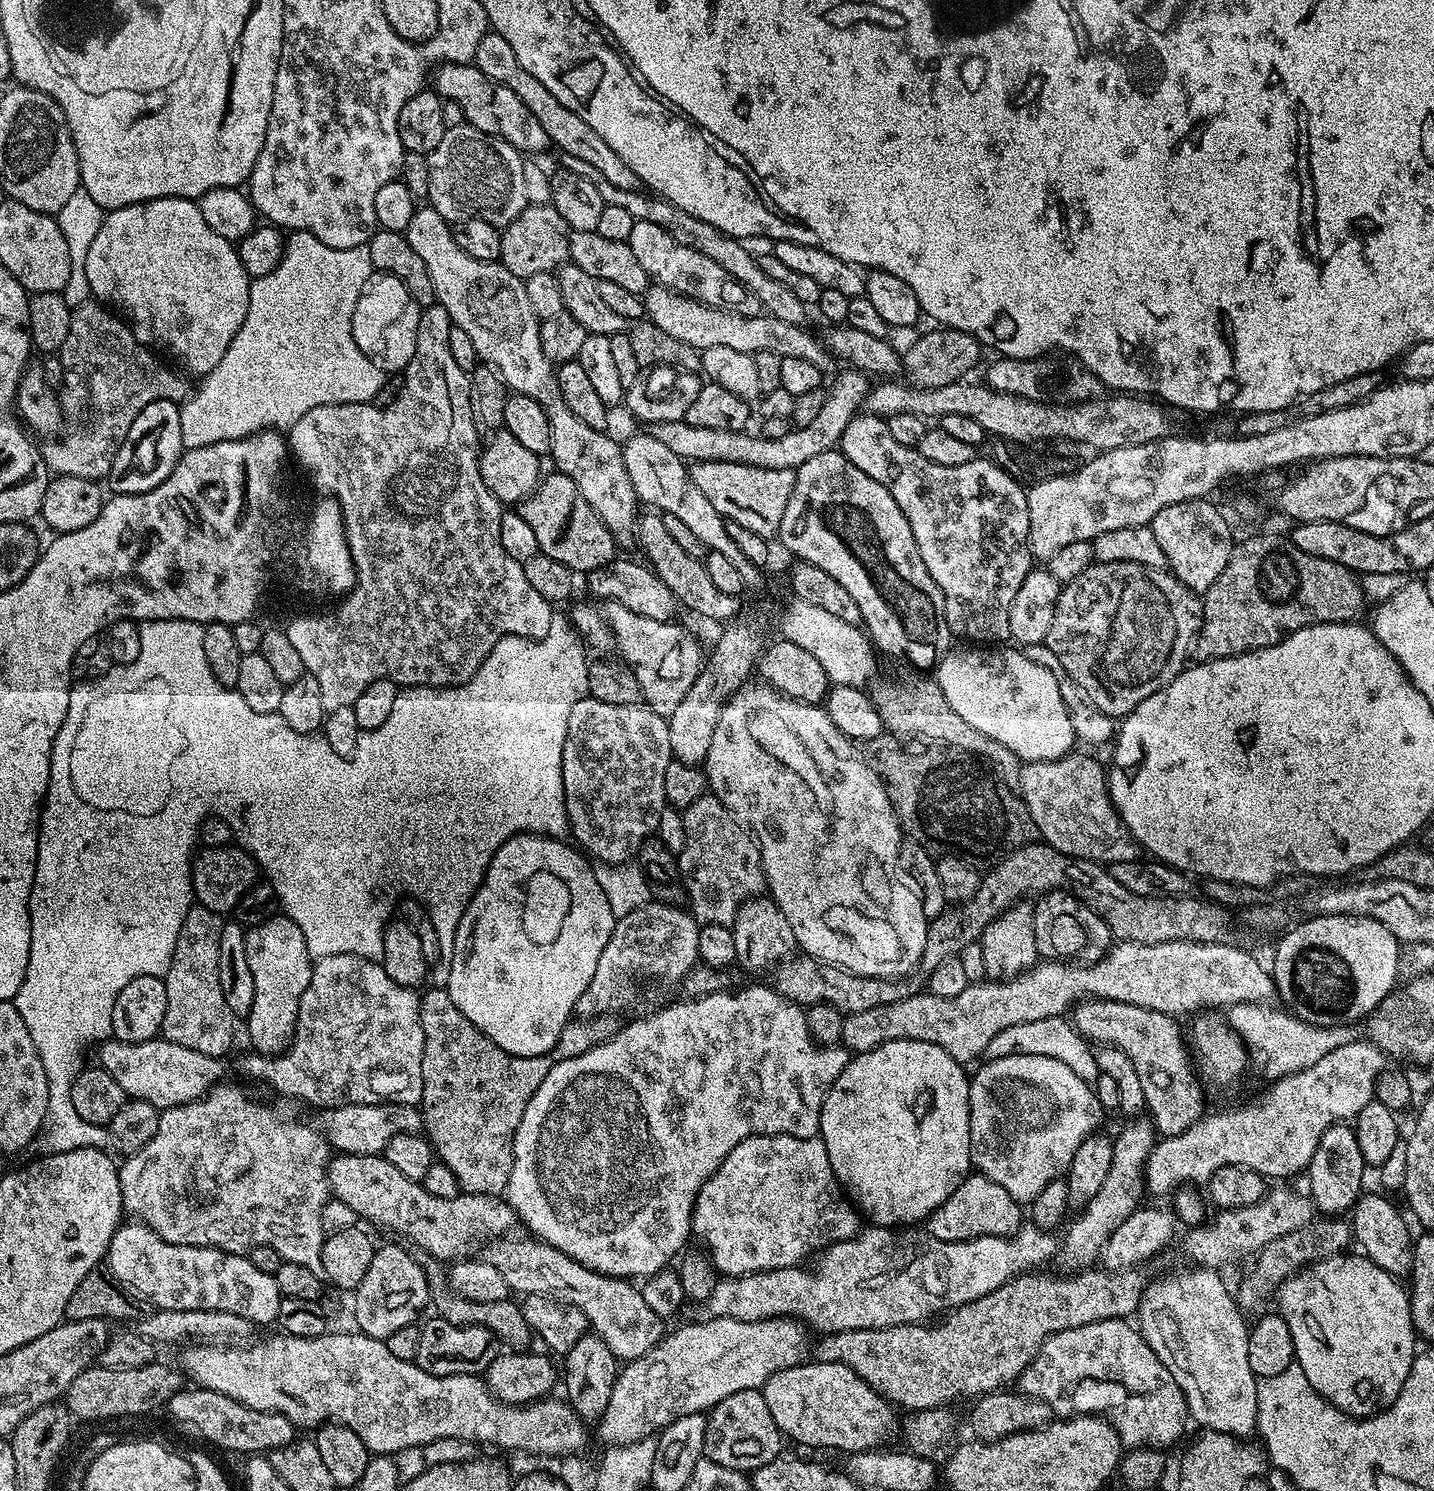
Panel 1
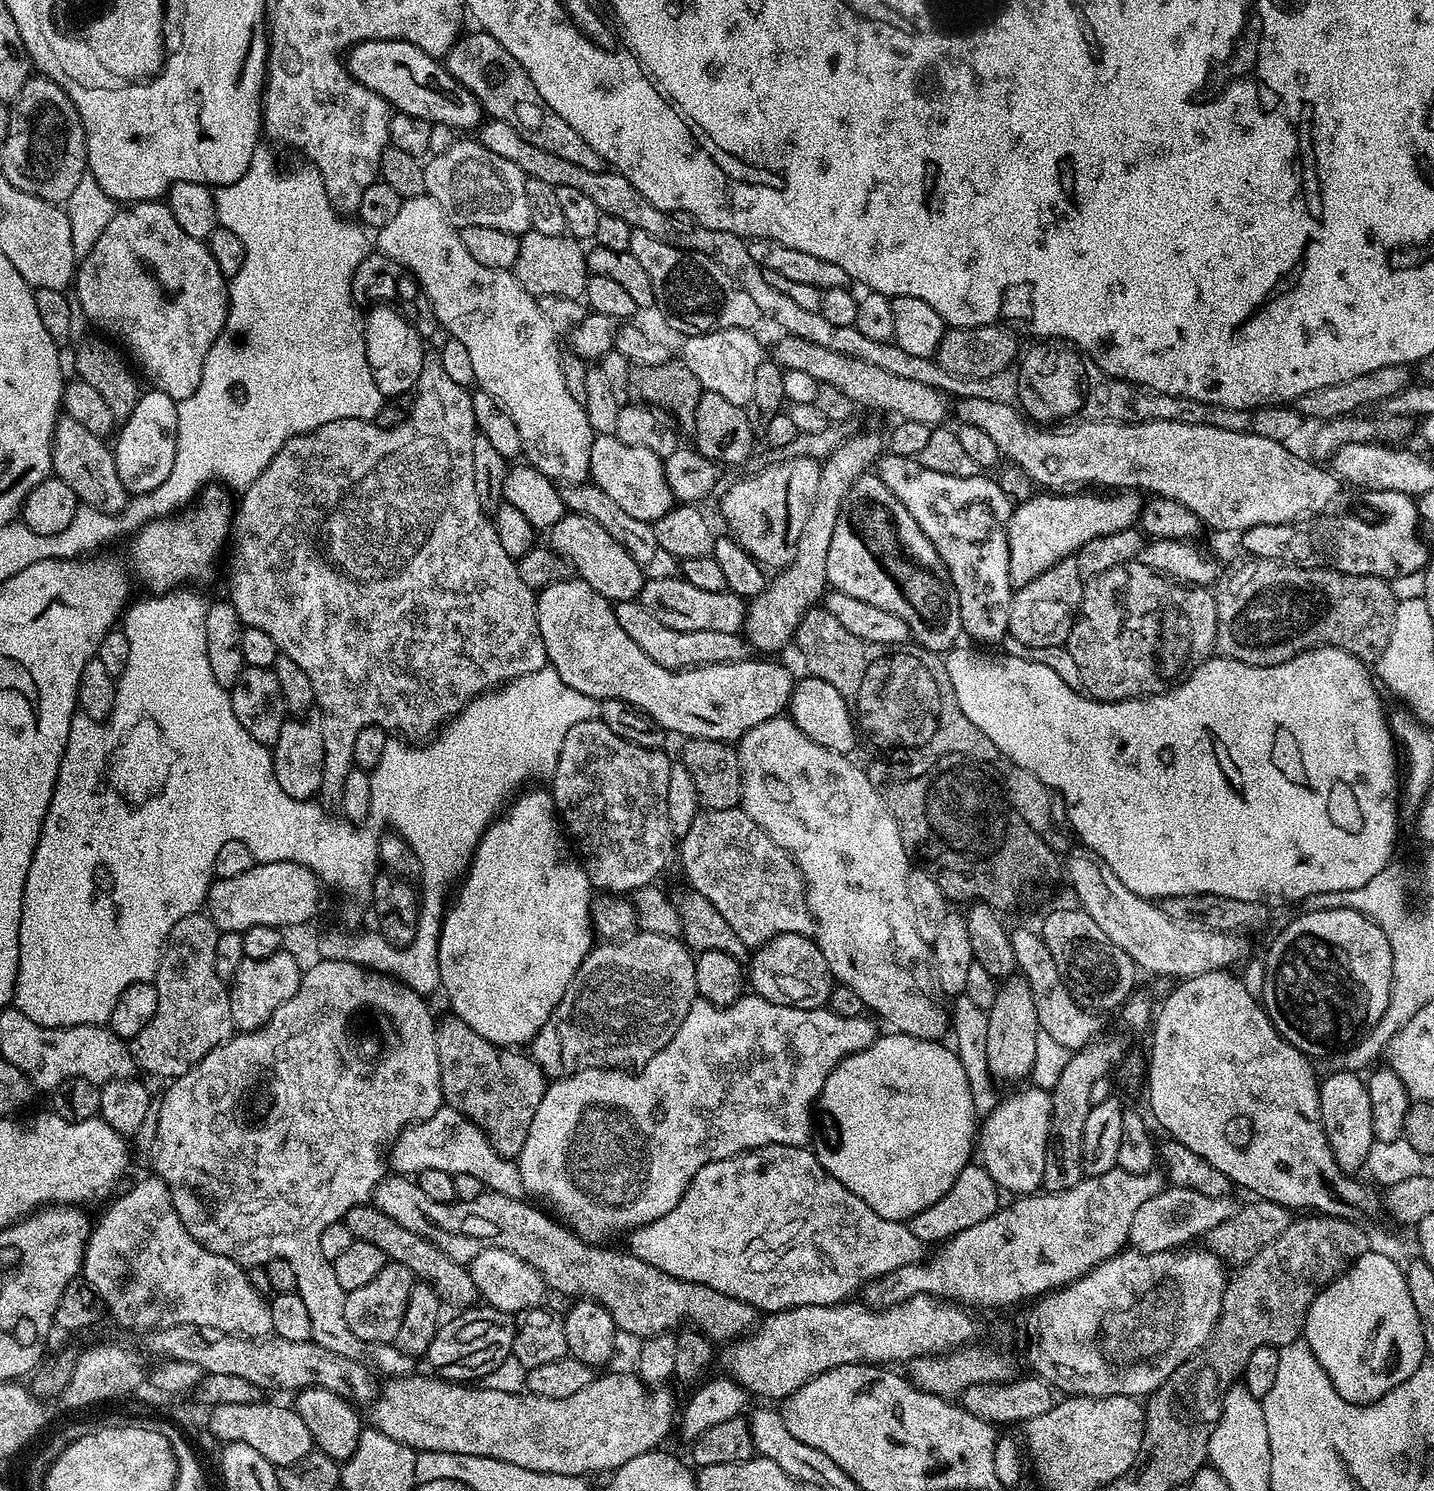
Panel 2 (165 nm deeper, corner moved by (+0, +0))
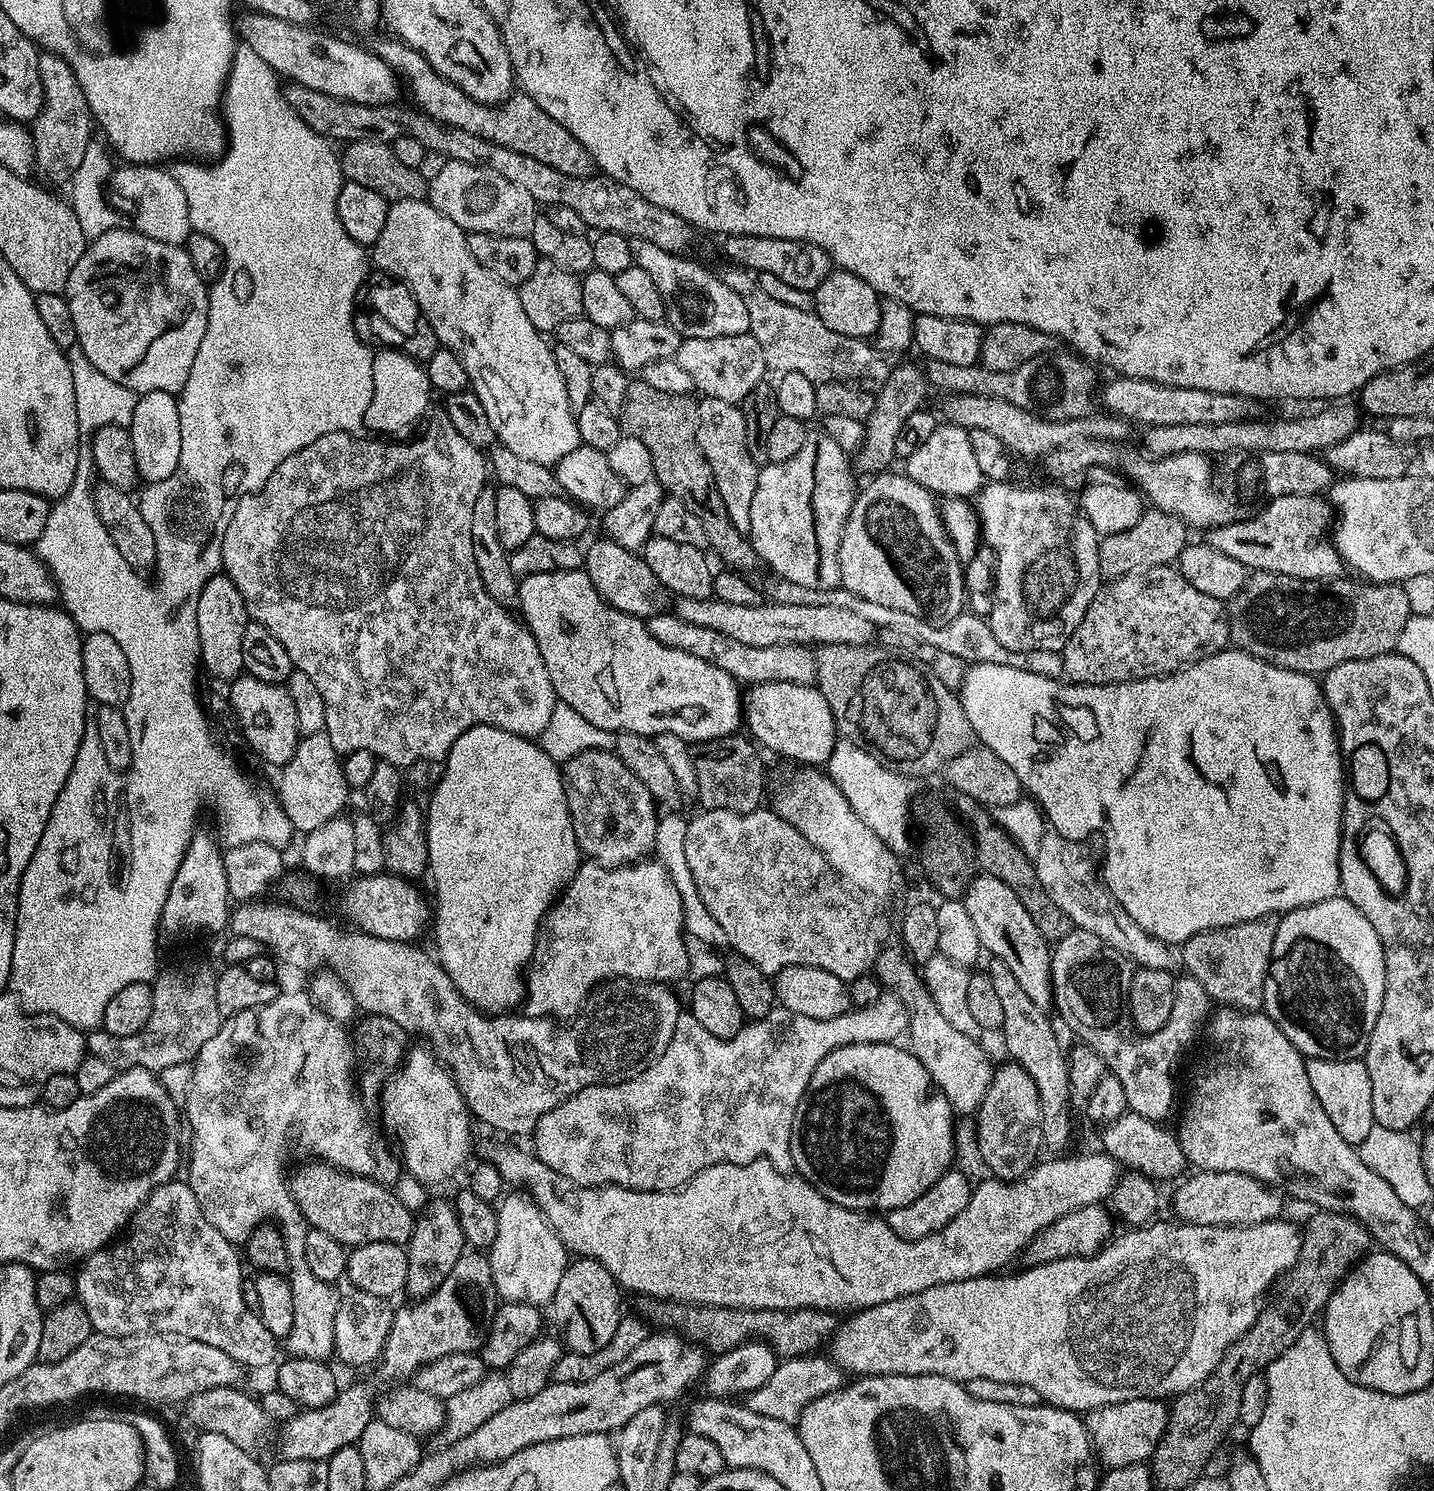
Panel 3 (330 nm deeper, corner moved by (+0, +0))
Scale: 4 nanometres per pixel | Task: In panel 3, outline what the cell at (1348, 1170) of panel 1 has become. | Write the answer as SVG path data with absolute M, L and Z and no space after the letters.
M1363 1059L1358 1060L1313 1060L1307 1061L1310 1086L1314 1086L1314 1094L1318 1102L1322 1102L1322 1110L1330 1114L1330 1122L1334 1122L1334 1130L1346 1138L1354 1146L1358 1146L1370 1128L1376 1124L1374 1118L1374 1098L1370 1094L1370 1074L1366 1070Z

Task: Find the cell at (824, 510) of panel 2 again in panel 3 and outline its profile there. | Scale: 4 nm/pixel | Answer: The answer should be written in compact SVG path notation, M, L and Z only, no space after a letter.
M900 364L889 367L888 377L882 387L875 389L874 410L870 410L867 420L863 421L864 443L858 459L868 474L879 474L889 467L894 460L894 442L898 438L898 429L910 414L925 407L924 399L930 393L930 385L923 371L912 364Z

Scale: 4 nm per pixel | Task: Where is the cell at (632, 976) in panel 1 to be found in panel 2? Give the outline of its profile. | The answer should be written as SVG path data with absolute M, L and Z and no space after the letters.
M636 930L623 938L597 943L570 978L566 994L542 1030L530 1041L530 1055L548 1078L569 1076L582 1068L639 1069L674 1038L696 999L696 956L683 939Z

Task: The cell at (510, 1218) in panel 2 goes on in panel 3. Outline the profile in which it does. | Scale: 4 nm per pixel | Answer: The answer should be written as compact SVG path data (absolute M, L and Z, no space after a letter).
M678 1300L639 1301L639 1315L649 1325L660 1330L671 1330L693 1342L702 1342L709 1353L729 1352L749 1340L758 1340L770 1345L780 1358L811 1356L829 1343L836 1335L838 1320L833 1313L817 1308L795 1308L794 1310L754 1310L753 1308L715 1308L699 1304L682 1304Z

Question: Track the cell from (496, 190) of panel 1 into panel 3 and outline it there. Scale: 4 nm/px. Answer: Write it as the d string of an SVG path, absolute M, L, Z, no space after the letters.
M444 160L441 168L428 180L427 201L439 212L446 214L463 228L465 233L489 232L495 236L531 237L538 215L538 205L522 186L486 170L482 166L470 166L470 162Z

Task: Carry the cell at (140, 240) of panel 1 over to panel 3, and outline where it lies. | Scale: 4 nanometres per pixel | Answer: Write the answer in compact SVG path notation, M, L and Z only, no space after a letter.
M121 226L107 230L85 247L82 258L78 258L78 266L70 270L62 295L68 301L70 314L74 314L78 347L106 378L114 378L118 386L126 386L126 390L137 394L178 394L186 386L186 378L190 378L190 366L196 364L194 354L198 354L198 346L204 344L208 289L198 270L194 270L187 247L157 242L131 227Z

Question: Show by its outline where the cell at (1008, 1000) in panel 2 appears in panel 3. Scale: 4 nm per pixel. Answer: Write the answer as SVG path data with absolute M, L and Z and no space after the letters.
M1007 1062L995 1069L986 1090L986 1098L975 1113L976 1148L997 1180L1014 1181L1028 1175L1038 1163L1042 1152L1042 1106L1038 1102L1038 1086L1020 1064Z

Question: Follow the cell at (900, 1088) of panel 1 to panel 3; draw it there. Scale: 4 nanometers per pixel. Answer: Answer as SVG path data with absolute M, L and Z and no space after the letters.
M893 1042L891 1044L847 1044L841 1048L835 1048L833 1052L826 1054L826 1058L822 1058L822 1062L818 1062L806 1086L806 1094L802 1094L802 1102L798 1102L798 1110L794 1110L794 1126L790 1134L792 1167L826 1198L830 1198L830 1202L843 1208L853 1208L867 1213L875 1210L877 1213L887 1214L898 1206L910 1206L914 1198L922 1198L922 1194L926 1194L926 1190L930 1190L930 1186L934 1186L934 1182L938 1182L938 1178L942 1178L942 1174L953 1167L952 1155L956 1152L956 1132L952 1129L952 1119L954 1119L952 1104L941 1094L920 1059L907 1047L899 1048L900 1046L899 1043Z

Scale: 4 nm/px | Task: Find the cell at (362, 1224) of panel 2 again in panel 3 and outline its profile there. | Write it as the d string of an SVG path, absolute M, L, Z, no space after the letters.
M304 1162L296 1173L291 1173L288 1190L291 1192L298 1210L308 1221L309 1228L322 1230L322 1234L330 1234L337 1242L345 1246L355 1246L366 1242L394 1242L407 1245L412 1237L414 1212L411 1212L398 1197L392 1193L391 1187L378 1184L366 1176L354 1176L343 1168L333 1168L327 1162Z

